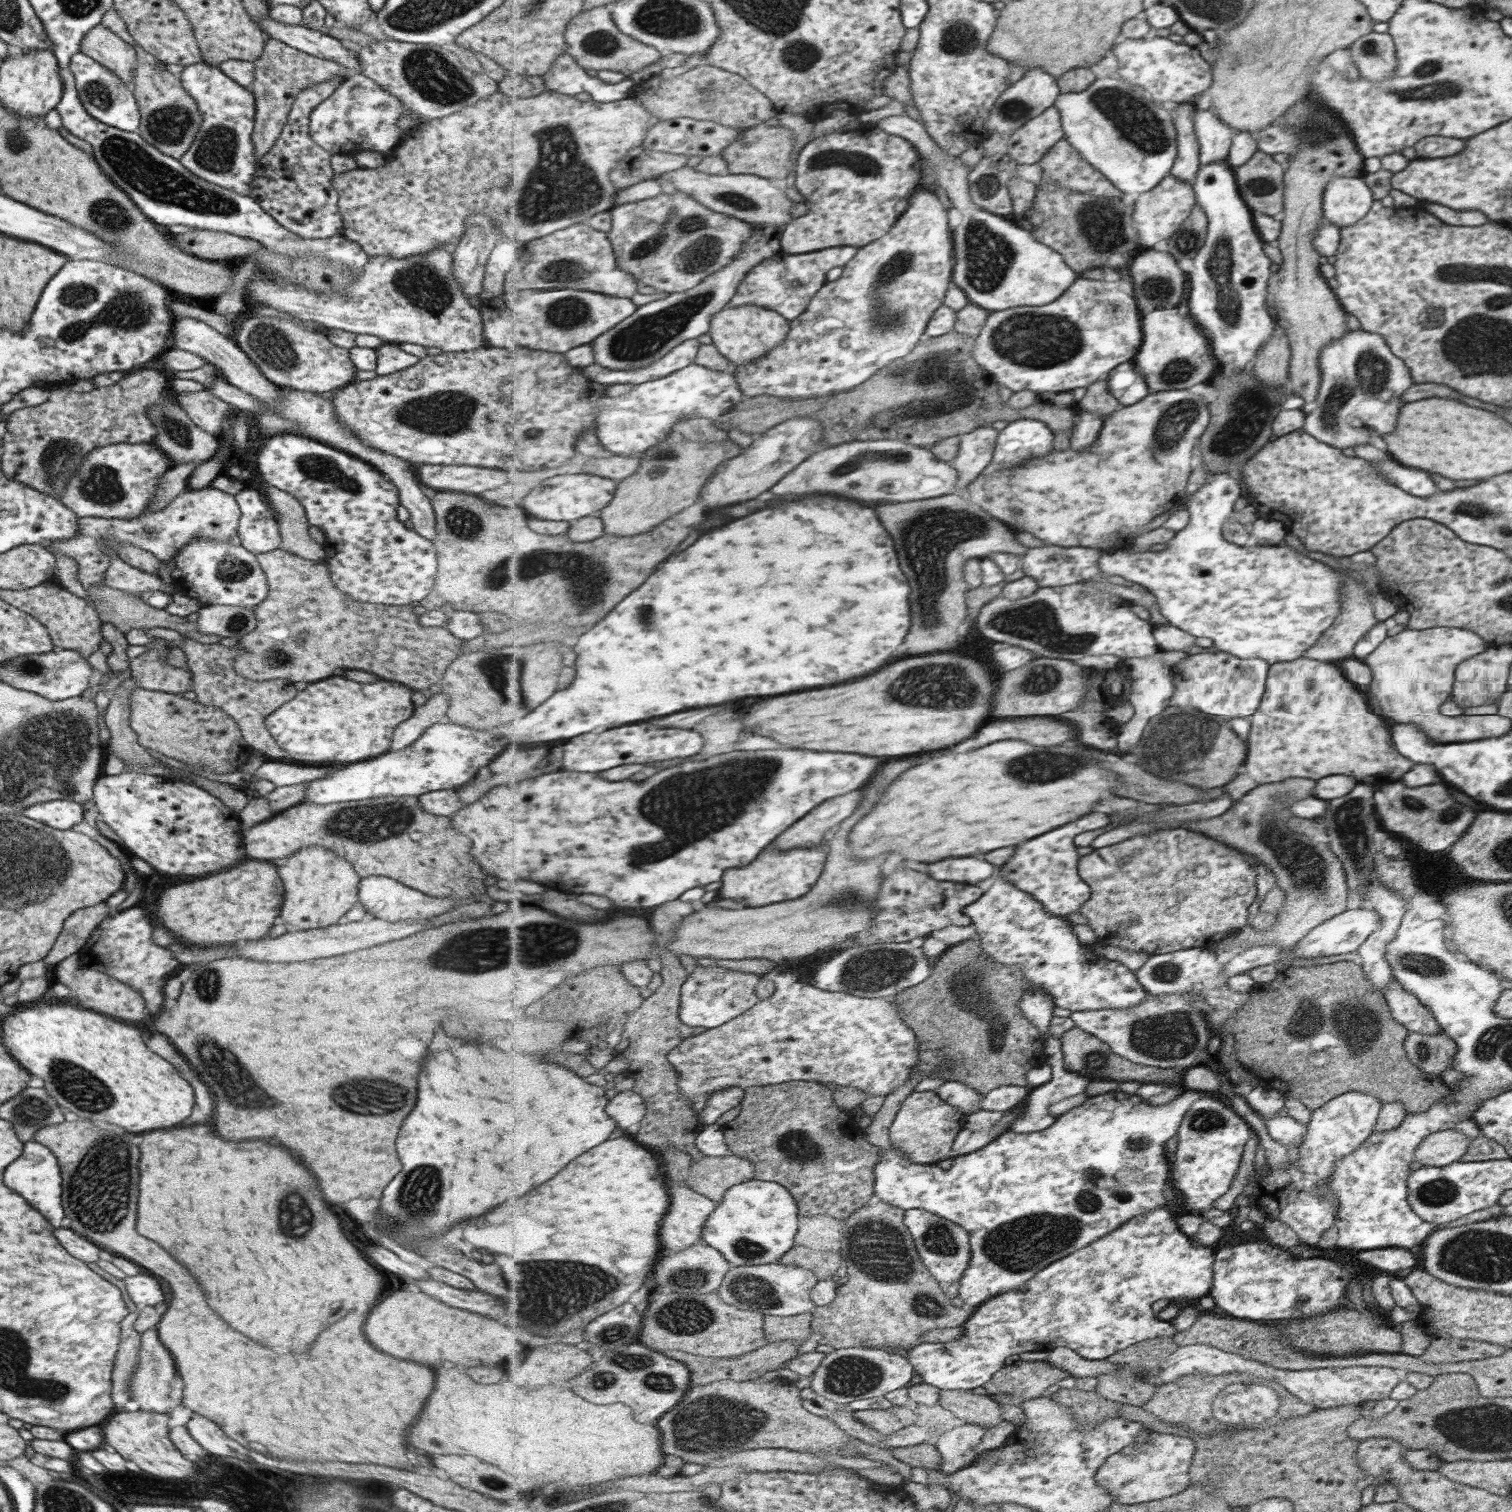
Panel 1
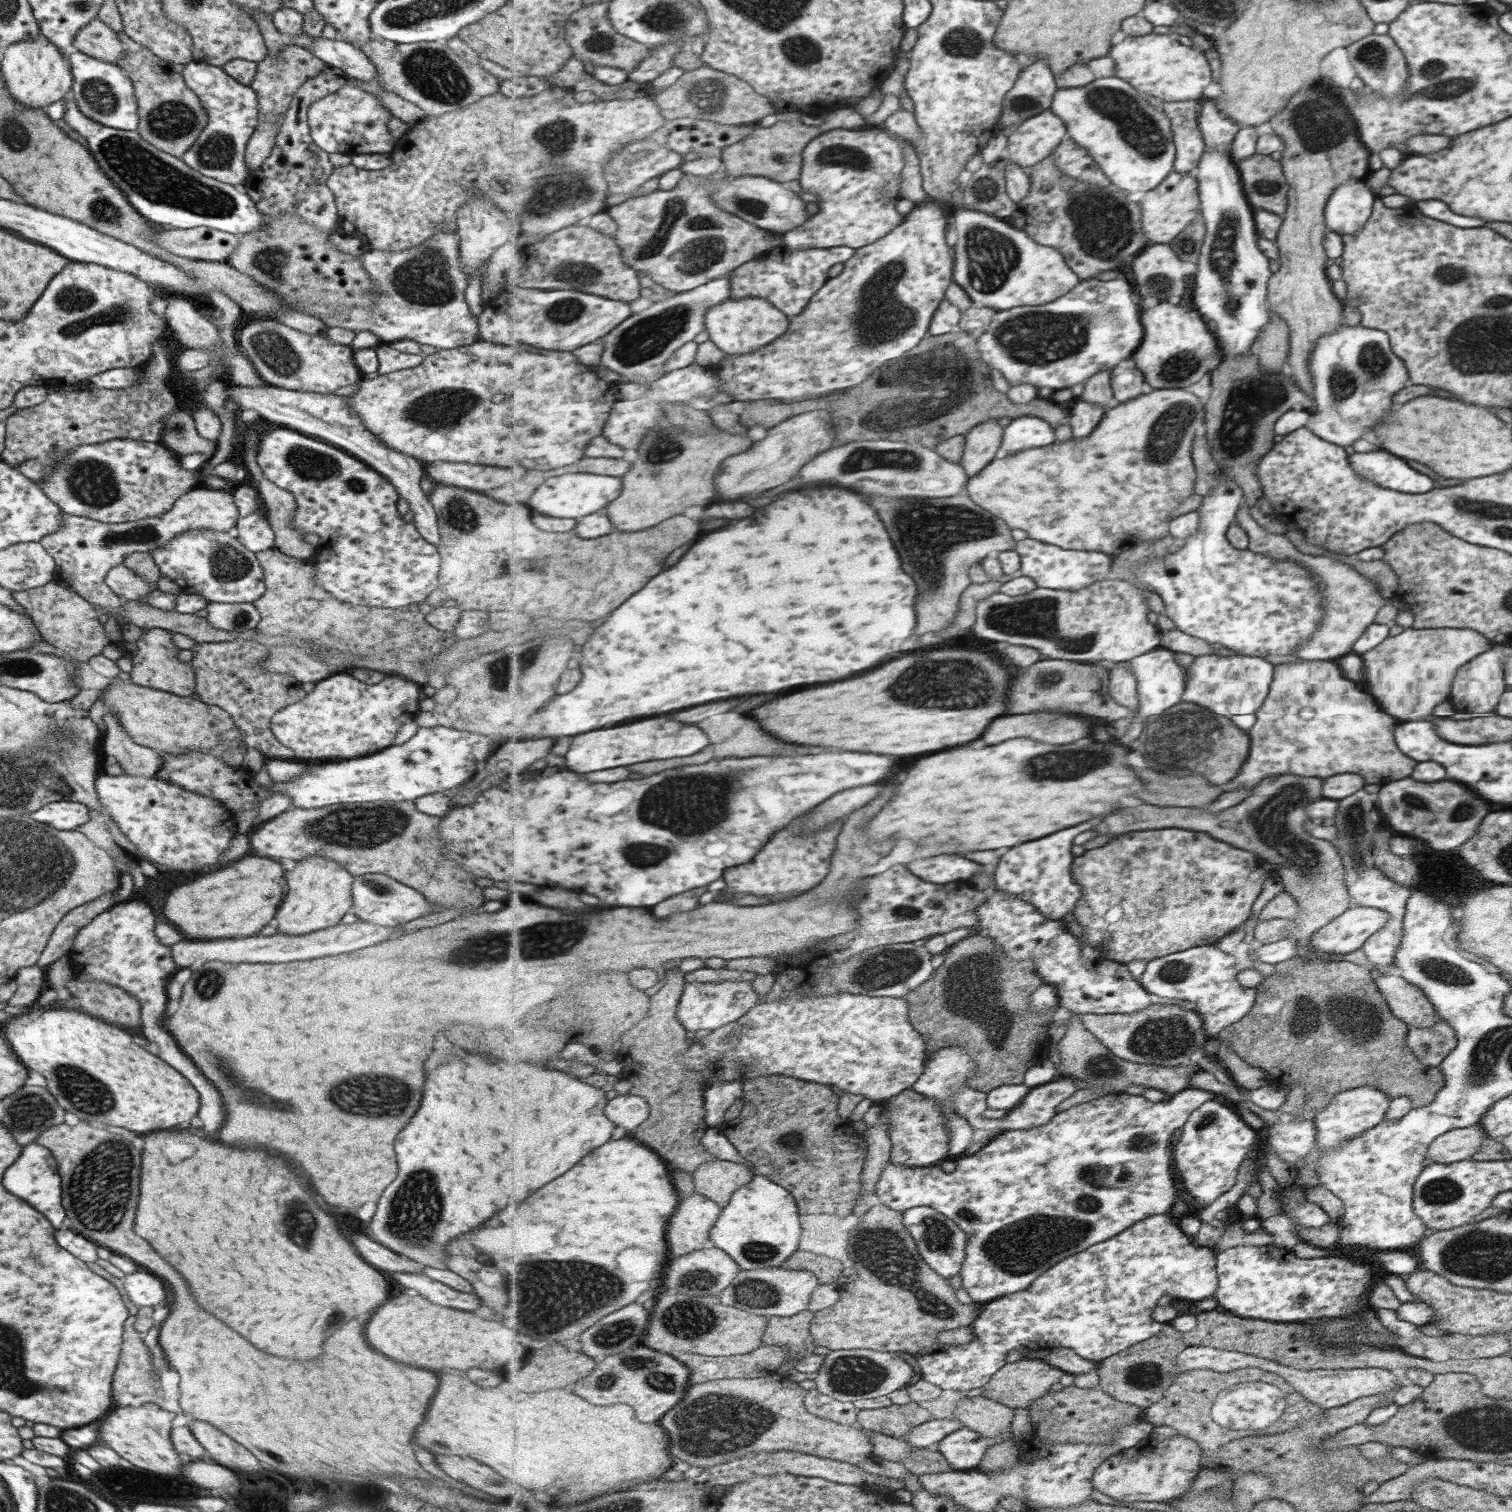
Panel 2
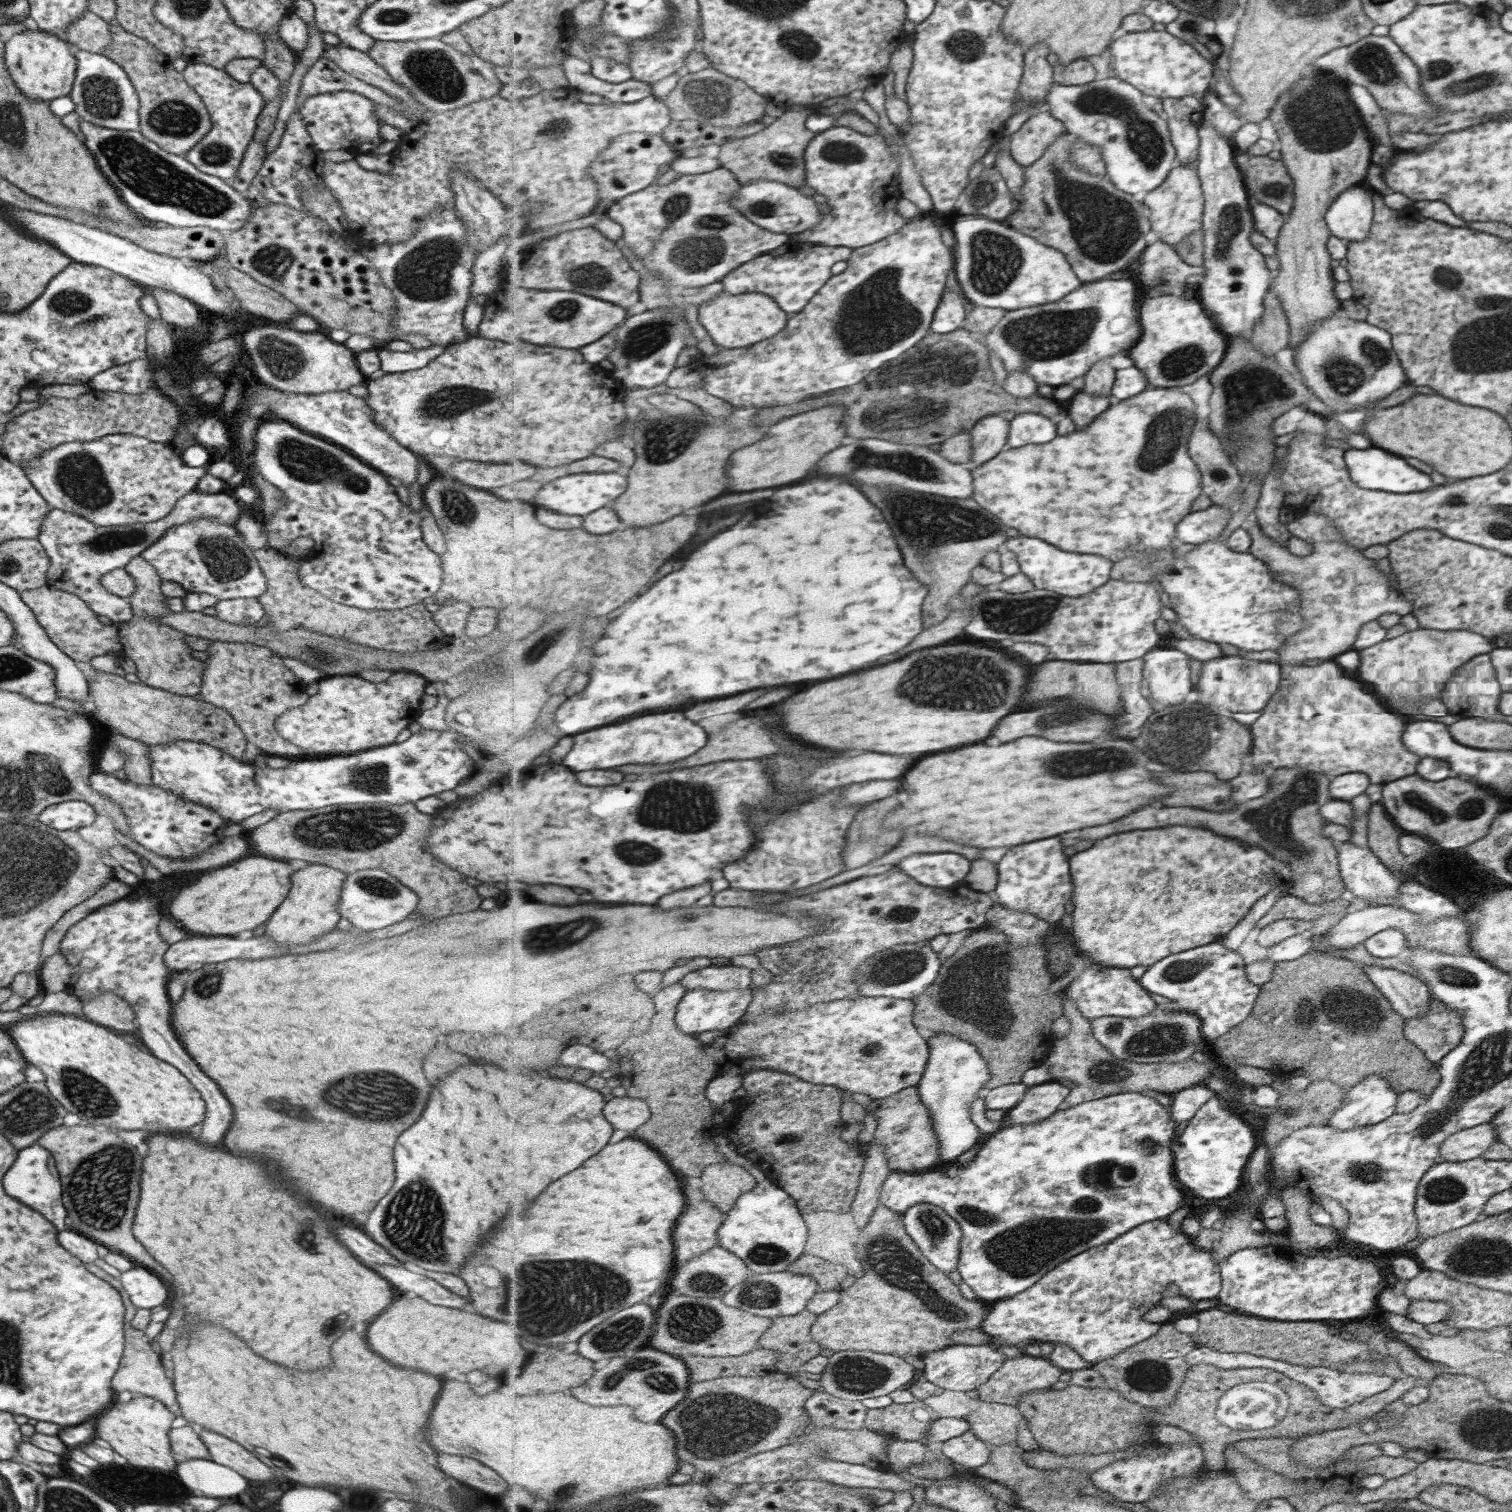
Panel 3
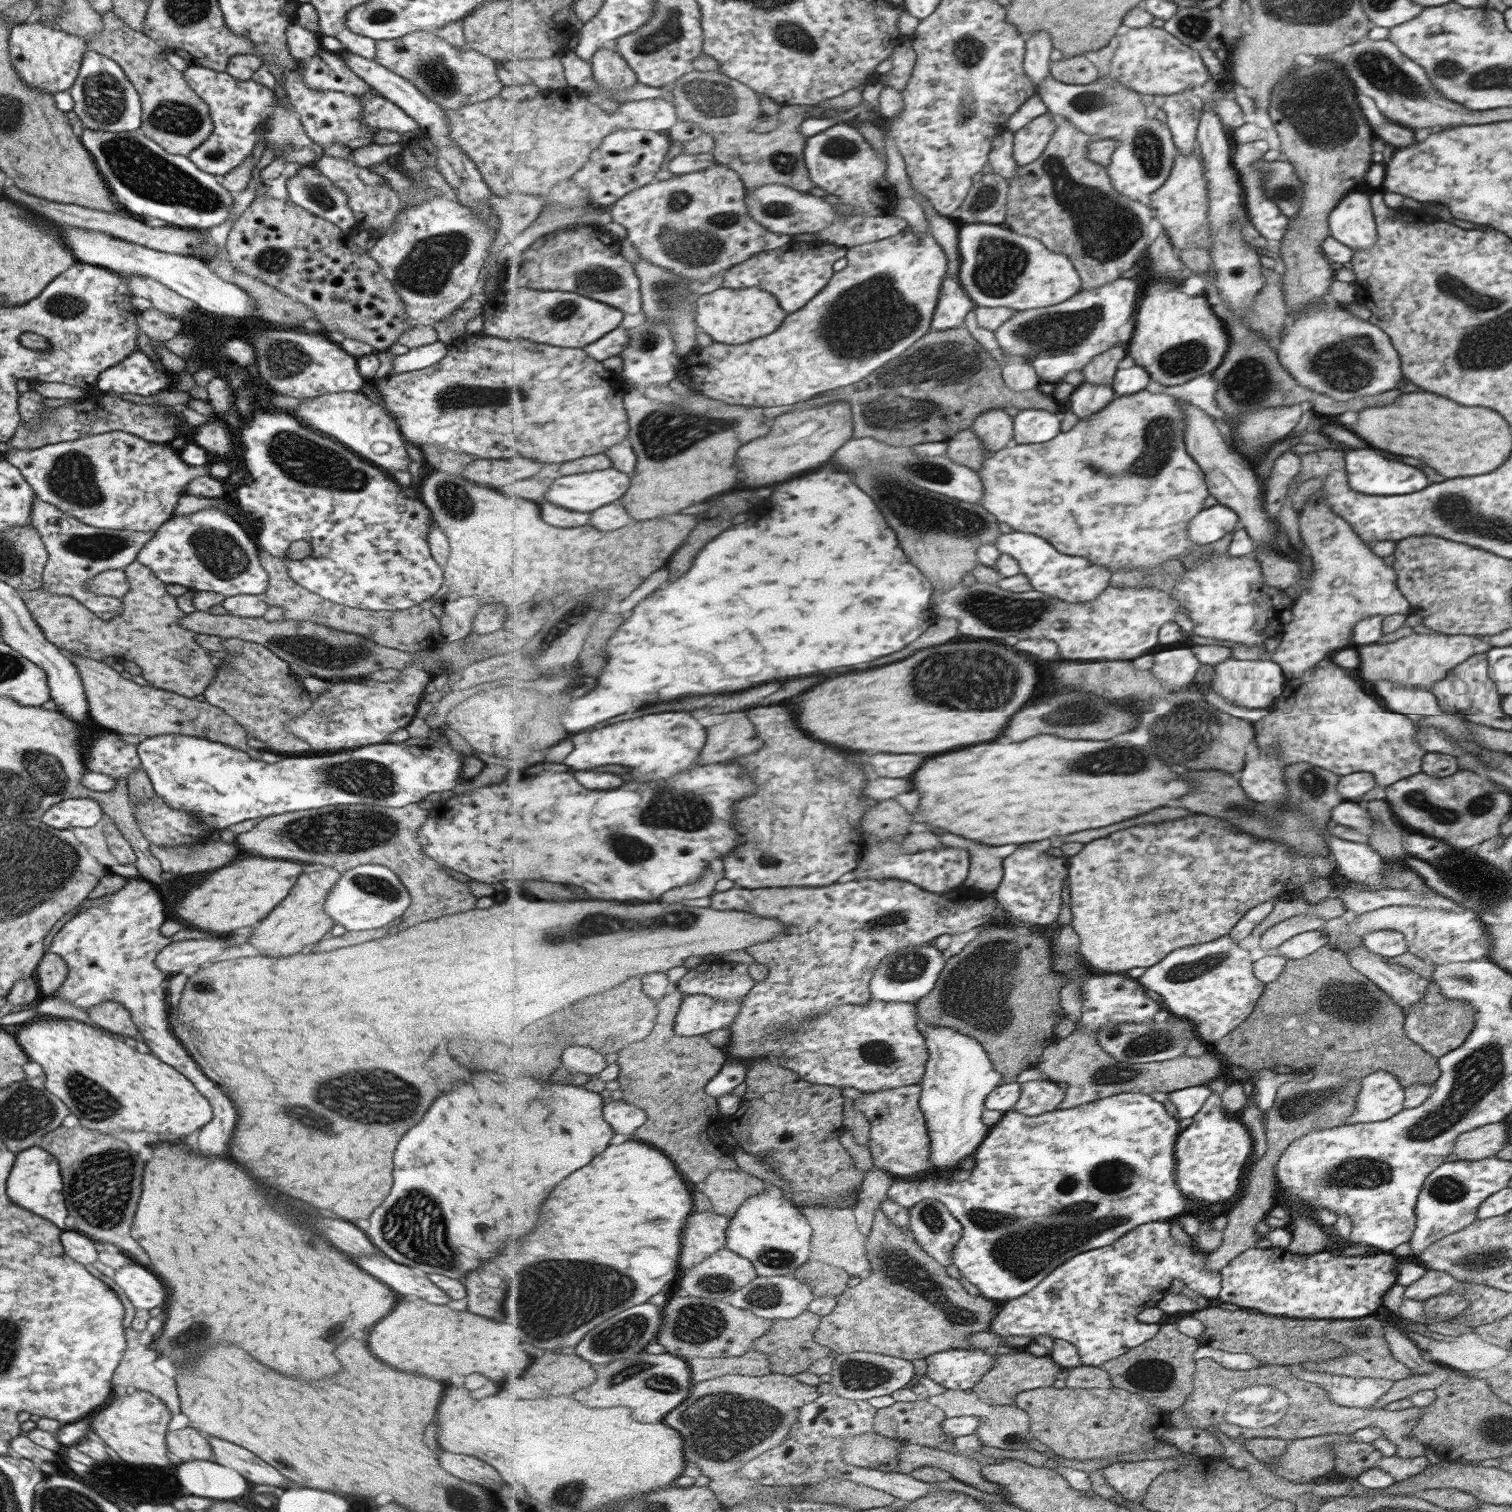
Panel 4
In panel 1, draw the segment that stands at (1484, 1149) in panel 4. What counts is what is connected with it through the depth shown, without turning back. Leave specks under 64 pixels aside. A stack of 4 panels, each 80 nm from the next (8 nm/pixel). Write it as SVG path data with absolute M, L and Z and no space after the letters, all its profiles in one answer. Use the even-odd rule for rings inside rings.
M1455 1129L1439 1130L1420 1142L1415 1160L1423 1164L1423 1167L1451 1165L1465 1154L1470 1141Z

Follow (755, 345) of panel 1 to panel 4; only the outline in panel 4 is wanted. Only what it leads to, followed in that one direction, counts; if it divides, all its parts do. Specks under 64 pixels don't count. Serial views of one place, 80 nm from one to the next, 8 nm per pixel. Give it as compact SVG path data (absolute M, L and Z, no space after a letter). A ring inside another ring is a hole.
M723 286L696 297L696 322L715 341L728 345L745 344L775 332L787 318L788 311L779 306L779 300L761 288L749 290L728 289Z

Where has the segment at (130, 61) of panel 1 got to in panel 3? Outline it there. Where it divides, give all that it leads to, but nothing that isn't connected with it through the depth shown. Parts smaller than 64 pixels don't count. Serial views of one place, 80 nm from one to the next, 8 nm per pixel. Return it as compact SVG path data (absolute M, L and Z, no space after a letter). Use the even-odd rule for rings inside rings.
M87 10L67 25L66 41L81 50L103 55L111 44L111 34L107 22Z

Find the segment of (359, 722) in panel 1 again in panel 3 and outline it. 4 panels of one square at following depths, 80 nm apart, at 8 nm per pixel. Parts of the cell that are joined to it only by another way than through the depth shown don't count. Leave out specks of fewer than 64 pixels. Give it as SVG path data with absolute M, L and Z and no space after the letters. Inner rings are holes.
M396 671L383 681L367 682L367 684L355 676L323 678L317 683L317 692L309 696L301 706L290 708L280 714L275 719L274 727L281 738L301 747L303 754L339 756L339 754L356 753L393 743L397 734L405 729L408 723L415 721L420 713L419 698L424 694L423 688L427 681L413 671Z

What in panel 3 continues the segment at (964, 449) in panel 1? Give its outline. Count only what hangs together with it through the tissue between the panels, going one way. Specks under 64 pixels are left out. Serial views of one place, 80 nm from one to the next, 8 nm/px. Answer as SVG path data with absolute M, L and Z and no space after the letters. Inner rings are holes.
M1003 415L986 416L979 419L970 431L973 454L967 466L975 469L1004 451L1005 445L1008 445L1011 430L1011 421Z

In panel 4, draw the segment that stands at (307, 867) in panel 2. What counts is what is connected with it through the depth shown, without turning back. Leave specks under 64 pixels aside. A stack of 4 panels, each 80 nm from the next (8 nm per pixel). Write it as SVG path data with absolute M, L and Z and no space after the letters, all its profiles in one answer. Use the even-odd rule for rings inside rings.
M329 867L321 871L307 873L302 871L296 877L286 897L268 912L267 918L257 922L247 942L255 946L259 954L269 956L269 958L279 958L279 956L302 952L306 946L315 944L321 938L328 936L329 929L334 922L325 915L322 904L328 890L339 880L339 875L339 872Z

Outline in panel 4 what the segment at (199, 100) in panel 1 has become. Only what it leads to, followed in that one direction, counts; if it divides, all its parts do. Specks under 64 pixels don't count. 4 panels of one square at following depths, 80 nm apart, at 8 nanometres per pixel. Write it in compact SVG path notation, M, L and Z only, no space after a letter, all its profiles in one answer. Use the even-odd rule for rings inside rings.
M188 65L182 77L189 88L208 106L213 128L209 136L186 156L197 168L206 174L223 176L241 164L251 155L253 146L264 140L265 147L272 144L275 154L285 162L297 164L315 163L322 156L322 148L313 142L303 130L298 115L285 107L287 101L280 101L273 95L273 89L249 79L240 81L226 71L217 72L202 65Z

